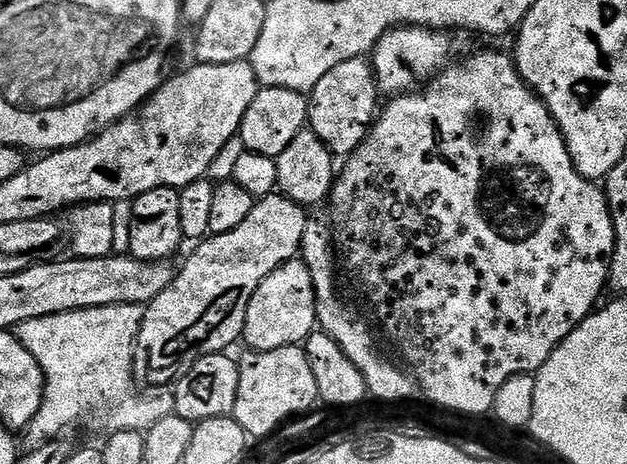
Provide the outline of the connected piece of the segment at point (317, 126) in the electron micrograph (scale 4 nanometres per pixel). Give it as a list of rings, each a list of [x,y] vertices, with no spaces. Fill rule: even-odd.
[[[359,56],[350,58],[350,62],[342,62],[342,66],[334,66],[334,70],[330,70],[330,74],[326,74],[326,78],[322,78],[310,93],[310,131],[322,138],[333,157],[346,158],[358,150],[358,146],[368,136],[368,130],[378,115],[376,96],[378,89],[371,59]]]

